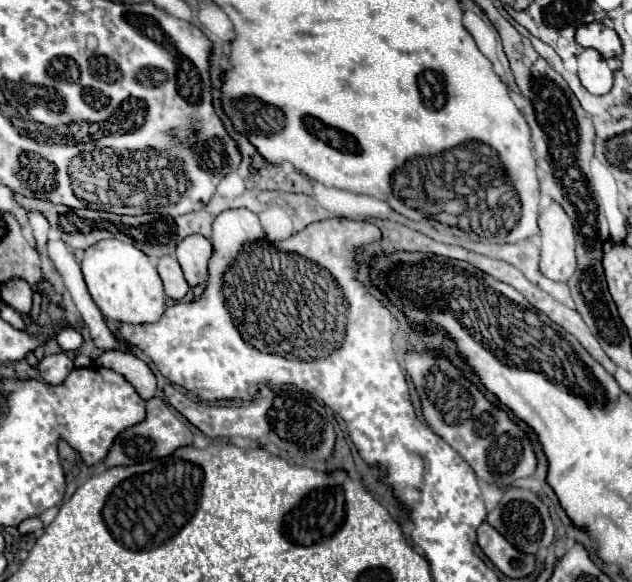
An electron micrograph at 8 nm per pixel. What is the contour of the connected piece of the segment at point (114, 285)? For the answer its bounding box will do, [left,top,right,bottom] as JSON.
[81,240,165,324]

